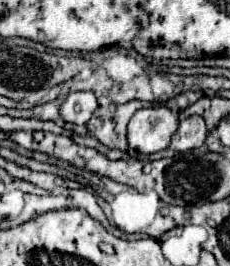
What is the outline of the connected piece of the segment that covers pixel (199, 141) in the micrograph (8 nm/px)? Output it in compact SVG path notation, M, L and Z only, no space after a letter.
M199 115L187 117L179 123L179 129L175 131L169 149L183 153L183 151L201 147L205 143L205 137L207 137L207 125L203 123L203 117Z

